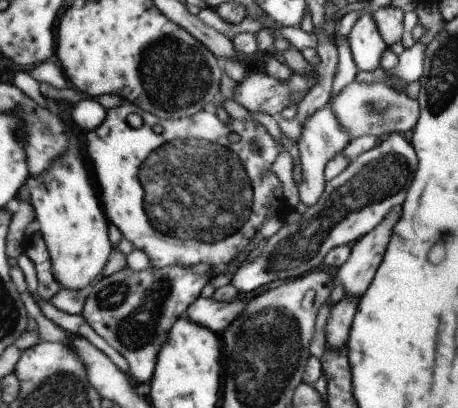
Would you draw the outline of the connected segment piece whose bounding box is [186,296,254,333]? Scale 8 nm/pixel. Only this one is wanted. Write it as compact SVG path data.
M238 296L232 301L220 302L218 299L212 297L203 298L198 297L187 308L186 315L192 320L192 322L198 322L200 326L208 326L216 333L221 333L232 320L236 320L238 316L243 316L244 308L248 306L248 302L254 300L252 296Z

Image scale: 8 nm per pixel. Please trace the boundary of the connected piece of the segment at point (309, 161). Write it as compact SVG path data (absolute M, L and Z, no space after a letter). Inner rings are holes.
M328 100L326 106L320 110L316 110L314 114L310 114L310 118L304 122L302 126L302 134L298 138L296 145L298 146L300 166L302 166L302 182L298 186L298 198L309 206L312 210L316 207L318 199L322 196L325 189L325 166L336 156L340 154L350 142L350 134L346 128L340 126L338 118L332 114L332 104Z

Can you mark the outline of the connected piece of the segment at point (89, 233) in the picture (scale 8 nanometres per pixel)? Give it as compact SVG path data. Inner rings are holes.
M74 128L69 129L69 136L70 146L68 146L68 150L60 158L53 160L50 168L44 170L40 176L28 177L25 184L30 190L30 202L35 212L35 223L50 250L55 277L64 289L79 291L87 288L98 275L103 274L114 250L110 252L110 242L108 242L109 224L106 224L104 212L102 212L100 202L96 198L97 192L94 192L94 178L84 164L84 158L80 154L81 148L78 148L80 138L78 138Z

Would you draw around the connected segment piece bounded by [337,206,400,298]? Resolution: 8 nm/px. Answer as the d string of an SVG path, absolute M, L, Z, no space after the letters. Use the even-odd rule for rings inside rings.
M396 206L378 226L351 245L350 256L342 263L337 273L338 283L344 286L345 294L360 298L370 288L383 262L384 253L391 244L392 226L398 218L400 208Z

